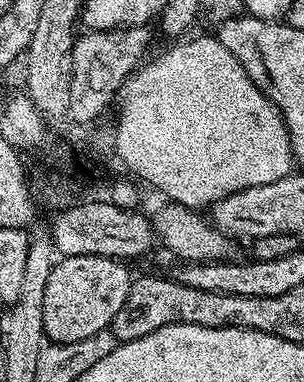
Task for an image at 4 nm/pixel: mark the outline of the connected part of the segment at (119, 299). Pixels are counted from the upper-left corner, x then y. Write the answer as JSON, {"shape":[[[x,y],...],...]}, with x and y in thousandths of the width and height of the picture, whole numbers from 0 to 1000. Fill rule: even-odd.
{"shape":[[[322,665],[201,670],[181,686],[151,738],[151,762],[141,764],[138,856],[148,885],[161,895],[201,903],[257,887],[296,887],[296,877],[322,877],[322,866],[365,853],[375,825],[414,793],[414,772],[428,772],[438,717],[421,717],[424,699],[405,681],[378,673],[326,673]]]}

